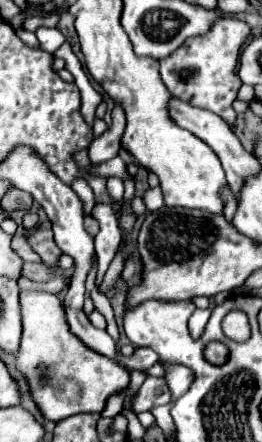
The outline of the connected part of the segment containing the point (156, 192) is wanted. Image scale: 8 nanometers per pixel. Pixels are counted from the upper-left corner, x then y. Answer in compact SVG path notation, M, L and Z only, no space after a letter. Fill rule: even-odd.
M160 187L148 189L148 191L146 191L146 195L144 195L142 199L144 199L144 205L146 205L146 209L148 209L148 211L156 211L158 207L162 207L162 205L164 205L164 201L162 201L162 189L160 189Z

